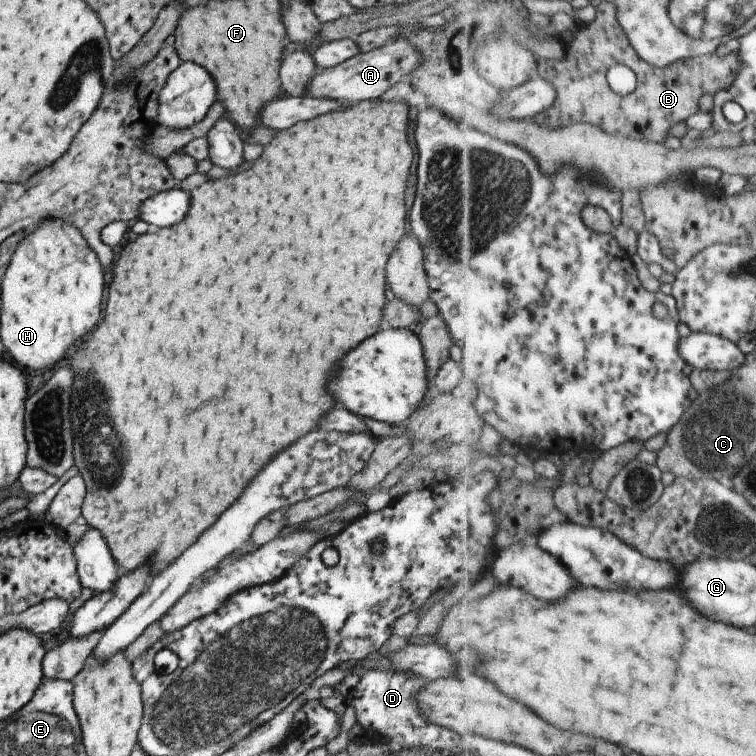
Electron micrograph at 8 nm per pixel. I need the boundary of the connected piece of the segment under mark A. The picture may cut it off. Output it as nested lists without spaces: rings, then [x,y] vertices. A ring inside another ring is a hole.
[[[398,37],[394,44],[378,47],[367,53],[359,52],[356,56],[346,59],[344,63],[327,69],[317,68],[307,84],[306,97],[339,101],[341,104],[378,99],[397,82],[408,80],[408,76],[420,63],[419,52],[406,38]]]

